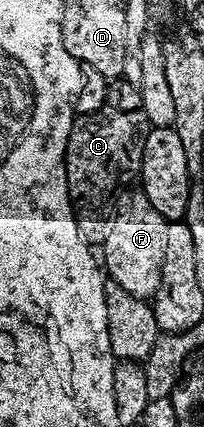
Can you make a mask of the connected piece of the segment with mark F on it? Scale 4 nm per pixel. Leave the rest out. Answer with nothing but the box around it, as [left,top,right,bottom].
[101,191,169,298]

